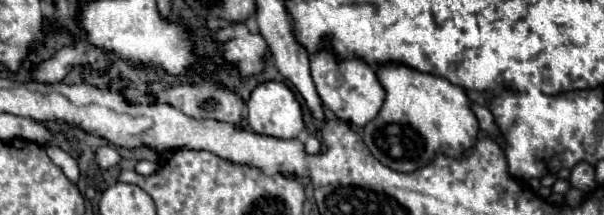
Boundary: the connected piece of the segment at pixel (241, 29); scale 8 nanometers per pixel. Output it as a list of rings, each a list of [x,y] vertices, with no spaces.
[[[233,24],[215,32],[225,46],[225,60],[237,64],[243,76],[259,74],[267,56],[267,44],[259,34],[251,34],[245,24]]]

